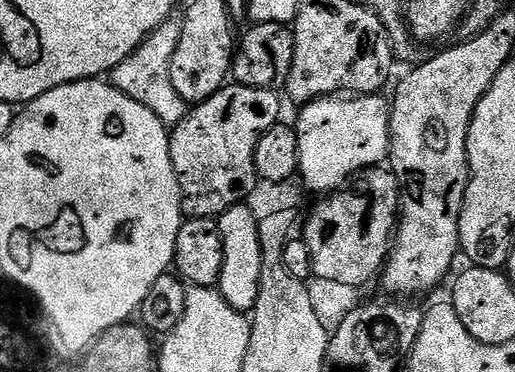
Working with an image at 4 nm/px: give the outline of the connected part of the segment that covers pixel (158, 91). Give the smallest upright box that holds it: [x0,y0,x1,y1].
[110,18,190,126]

